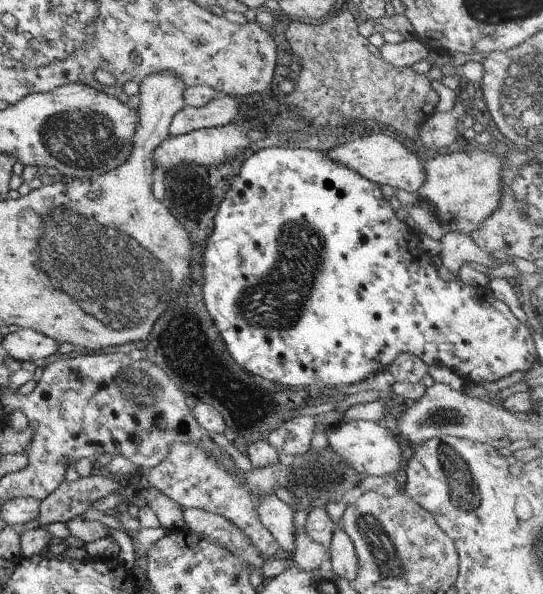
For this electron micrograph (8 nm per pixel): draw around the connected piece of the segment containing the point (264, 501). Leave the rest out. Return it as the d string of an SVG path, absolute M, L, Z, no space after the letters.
M273 493L258 495L258 521L268 529L279 545L280 555L291 556L295 544L294 511L286 503L276 498Z

